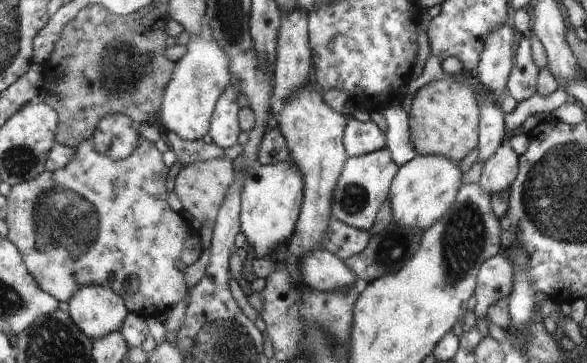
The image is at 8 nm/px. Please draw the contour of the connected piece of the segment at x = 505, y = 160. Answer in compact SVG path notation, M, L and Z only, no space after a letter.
M504 142L483 162L480 185L485 191L496 193L509 189L519 172L519 157Z

